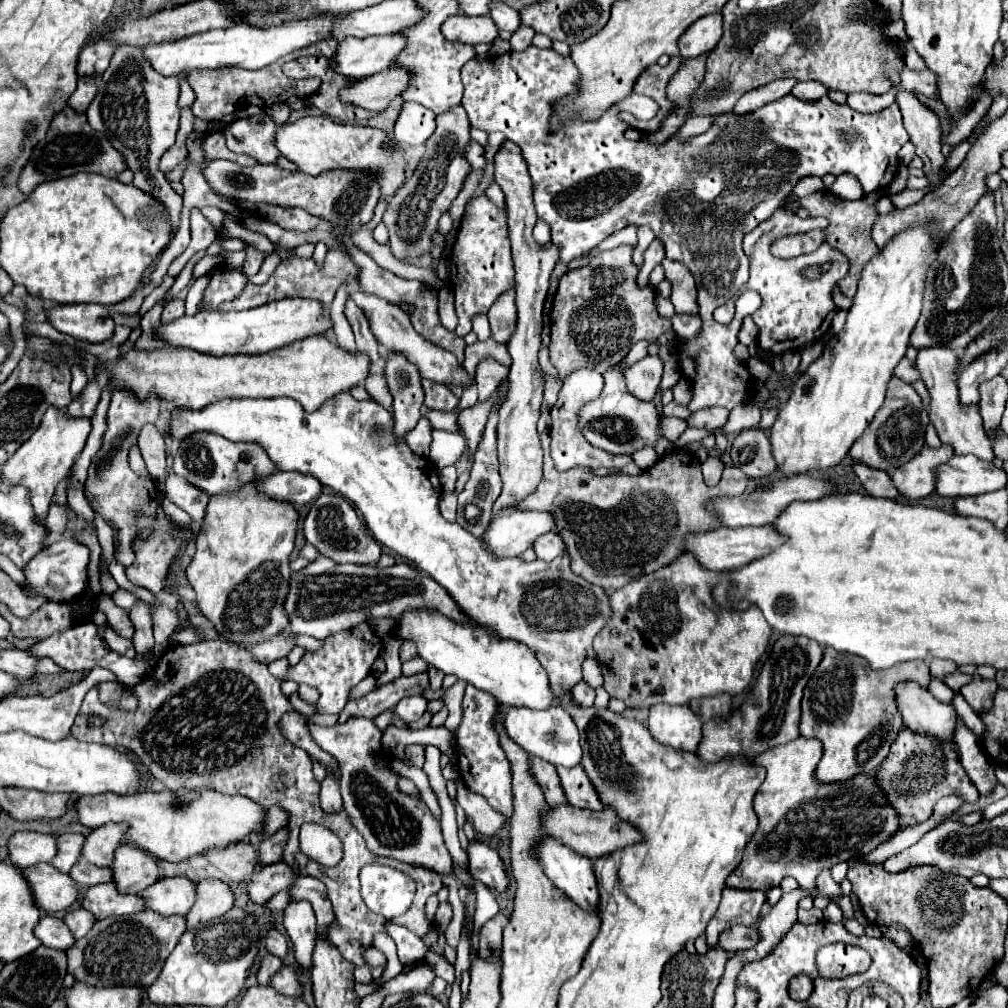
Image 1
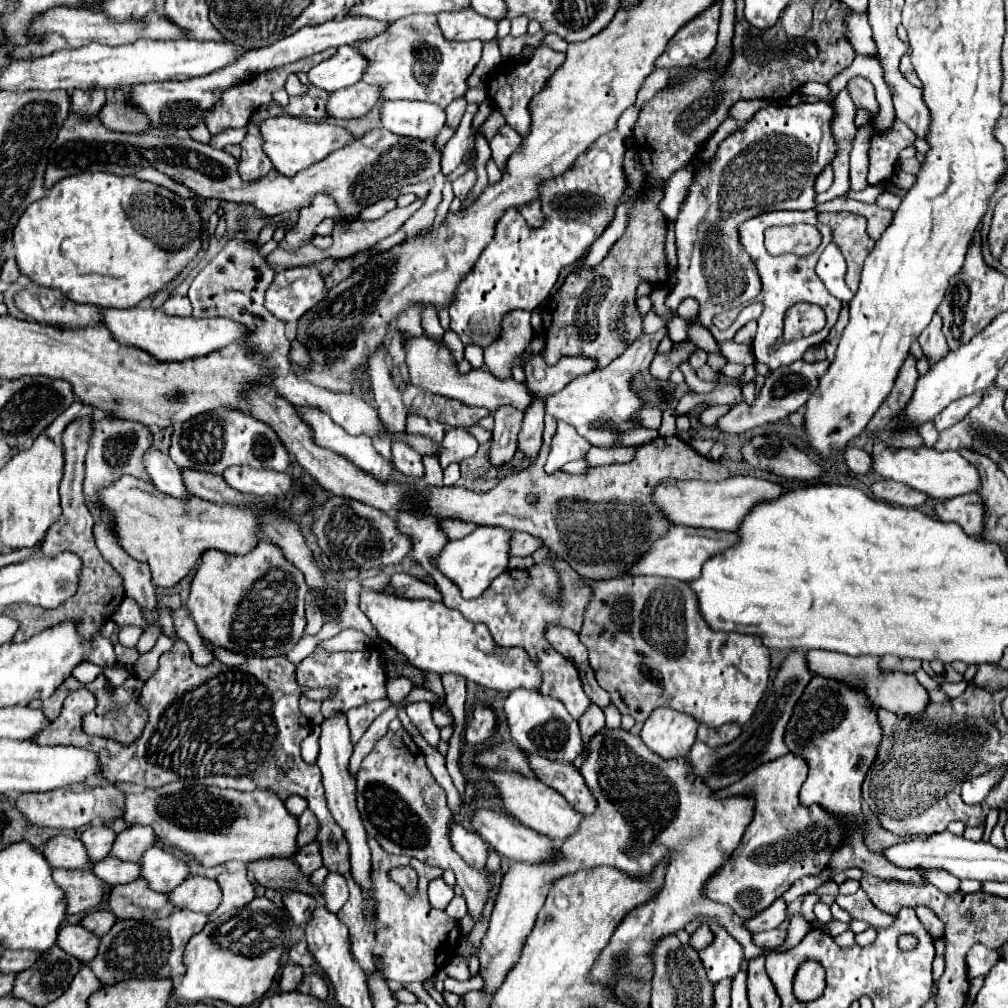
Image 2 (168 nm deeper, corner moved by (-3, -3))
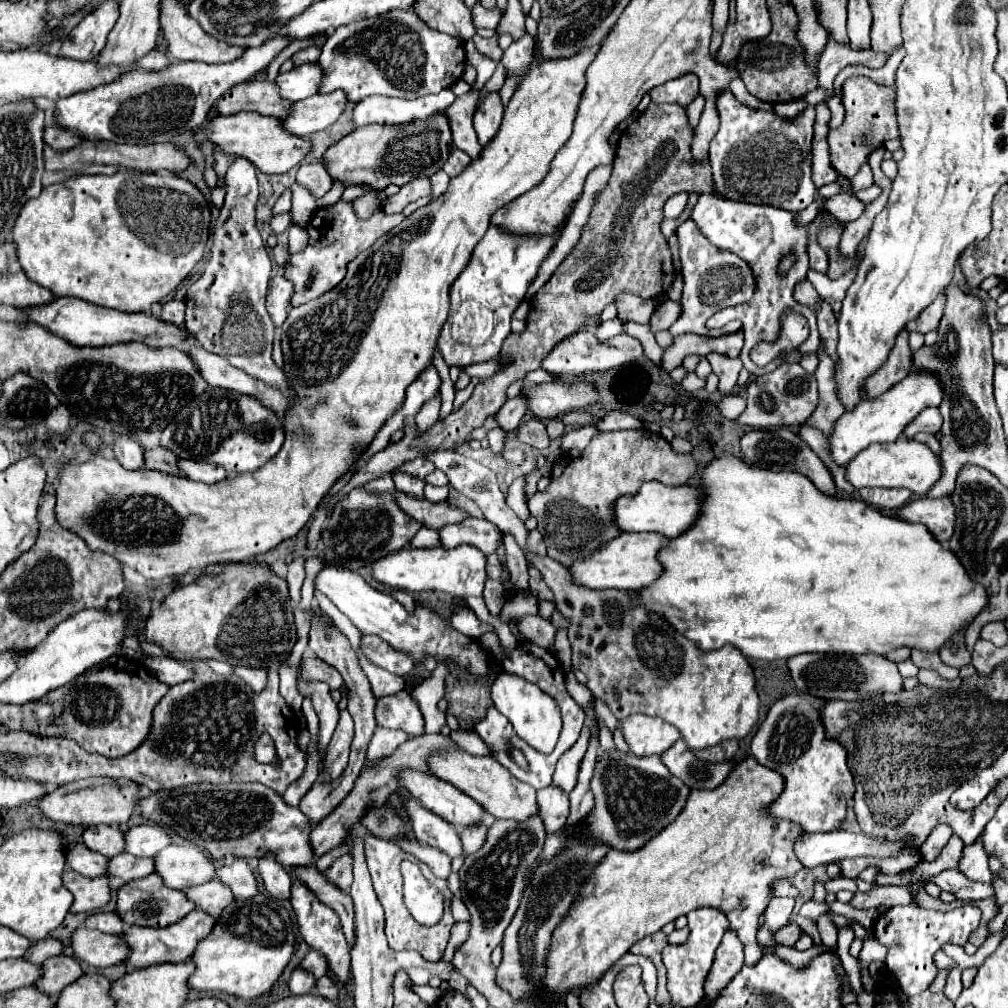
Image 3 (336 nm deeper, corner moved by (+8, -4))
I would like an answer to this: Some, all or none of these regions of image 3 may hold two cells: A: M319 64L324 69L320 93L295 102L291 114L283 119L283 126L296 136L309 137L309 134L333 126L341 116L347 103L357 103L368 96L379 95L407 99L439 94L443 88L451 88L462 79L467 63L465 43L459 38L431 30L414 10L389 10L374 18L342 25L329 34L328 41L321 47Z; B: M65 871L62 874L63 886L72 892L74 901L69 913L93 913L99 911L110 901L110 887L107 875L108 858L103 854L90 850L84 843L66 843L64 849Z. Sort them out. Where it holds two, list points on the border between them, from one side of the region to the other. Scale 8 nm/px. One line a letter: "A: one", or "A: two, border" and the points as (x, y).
A: two, border (320, 93), (340, 89), (346, 95), (348, 102)
B: two, border (66, 868), (73, 869), (84, 875), (105, 876)

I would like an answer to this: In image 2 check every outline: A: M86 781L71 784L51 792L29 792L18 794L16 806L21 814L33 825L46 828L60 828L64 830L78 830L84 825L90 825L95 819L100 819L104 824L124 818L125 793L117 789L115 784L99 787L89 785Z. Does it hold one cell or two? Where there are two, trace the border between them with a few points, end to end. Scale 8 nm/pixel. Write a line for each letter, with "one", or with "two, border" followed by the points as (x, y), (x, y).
A: one

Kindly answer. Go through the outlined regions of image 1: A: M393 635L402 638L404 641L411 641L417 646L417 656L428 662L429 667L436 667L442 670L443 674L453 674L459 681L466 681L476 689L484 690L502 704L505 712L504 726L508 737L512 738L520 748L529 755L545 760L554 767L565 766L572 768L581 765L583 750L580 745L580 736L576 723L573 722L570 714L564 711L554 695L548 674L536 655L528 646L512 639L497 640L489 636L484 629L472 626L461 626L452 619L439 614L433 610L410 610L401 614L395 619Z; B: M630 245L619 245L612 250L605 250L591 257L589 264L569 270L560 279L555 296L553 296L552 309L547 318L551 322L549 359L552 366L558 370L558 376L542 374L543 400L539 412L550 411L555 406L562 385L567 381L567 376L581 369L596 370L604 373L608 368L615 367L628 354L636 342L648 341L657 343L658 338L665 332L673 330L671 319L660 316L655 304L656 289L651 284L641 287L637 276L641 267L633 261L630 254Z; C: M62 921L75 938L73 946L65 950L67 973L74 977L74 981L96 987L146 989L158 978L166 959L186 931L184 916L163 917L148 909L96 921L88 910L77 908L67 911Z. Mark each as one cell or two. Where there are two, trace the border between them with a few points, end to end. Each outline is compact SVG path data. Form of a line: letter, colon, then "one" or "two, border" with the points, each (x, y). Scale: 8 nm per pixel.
A: two, border (557, 702), (547, 709), (530, 709), (523, 706), (515, 706), (505, 710)
B: one
C: two, border (97, 921), (82, 937), (75, 940)

